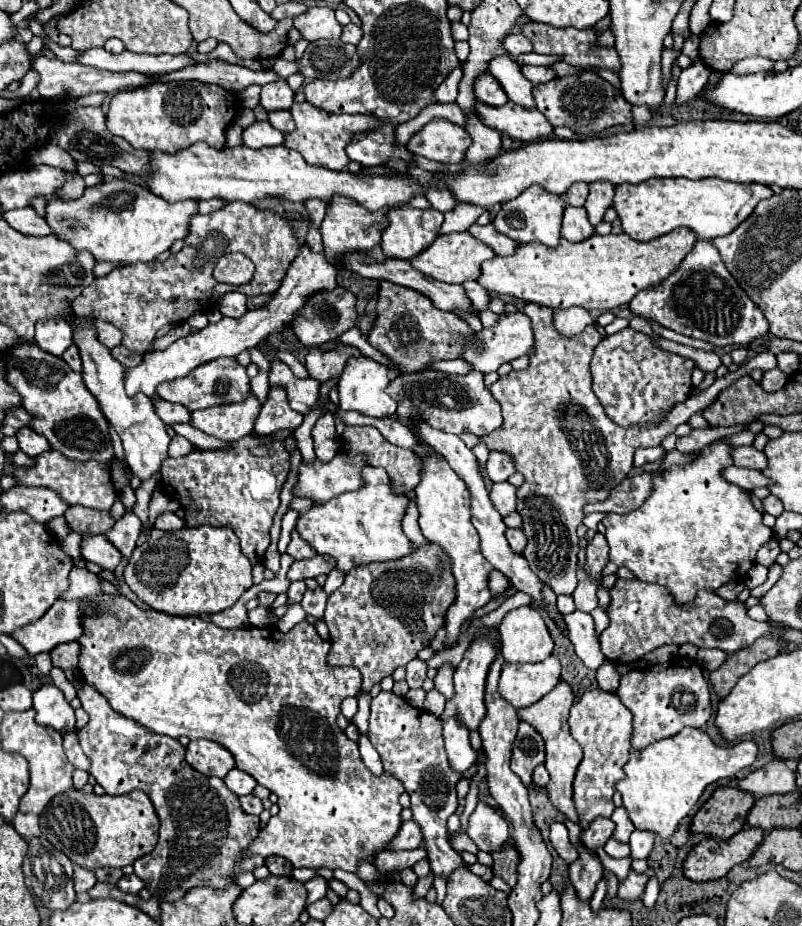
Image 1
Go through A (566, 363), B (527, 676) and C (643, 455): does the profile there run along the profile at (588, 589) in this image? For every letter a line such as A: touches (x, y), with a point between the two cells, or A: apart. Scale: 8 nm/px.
A: touches (576, 587)
B: apart
C: apart

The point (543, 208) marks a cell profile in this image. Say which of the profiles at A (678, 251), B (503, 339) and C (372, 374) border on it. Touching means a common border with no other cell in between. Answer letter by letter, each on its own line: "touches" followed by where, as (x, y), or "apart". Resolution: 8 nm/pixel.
A: touches (541, 243)
B: apart
C: apart

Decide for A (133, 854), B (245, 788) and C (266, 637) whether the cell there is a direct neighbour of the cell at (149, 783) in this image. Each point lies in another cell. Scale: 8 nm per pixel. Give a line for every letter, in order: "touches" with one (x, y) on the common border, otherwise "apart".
A: touches (155, 813)
B: touches (230, 789)
C: touches (124, 715)

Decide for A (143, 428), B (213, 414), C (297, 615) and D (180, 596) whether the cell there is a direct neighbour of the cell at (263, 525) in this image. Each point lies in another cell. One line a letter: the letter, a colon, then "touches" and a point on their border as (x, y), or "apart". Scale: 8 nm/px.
A: touches (161, 463)
B: touches (242, 437)
C: apart
D: touches (233, 533)

